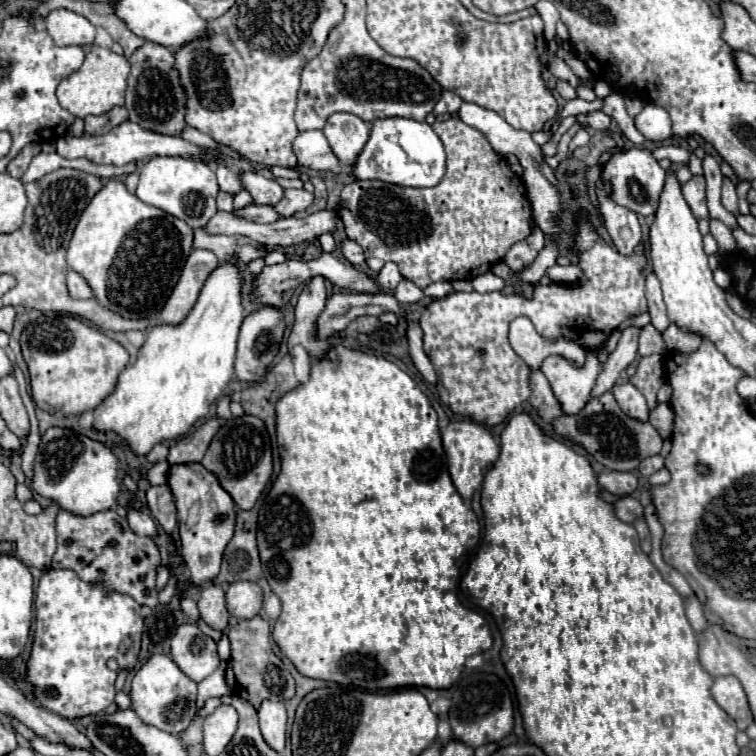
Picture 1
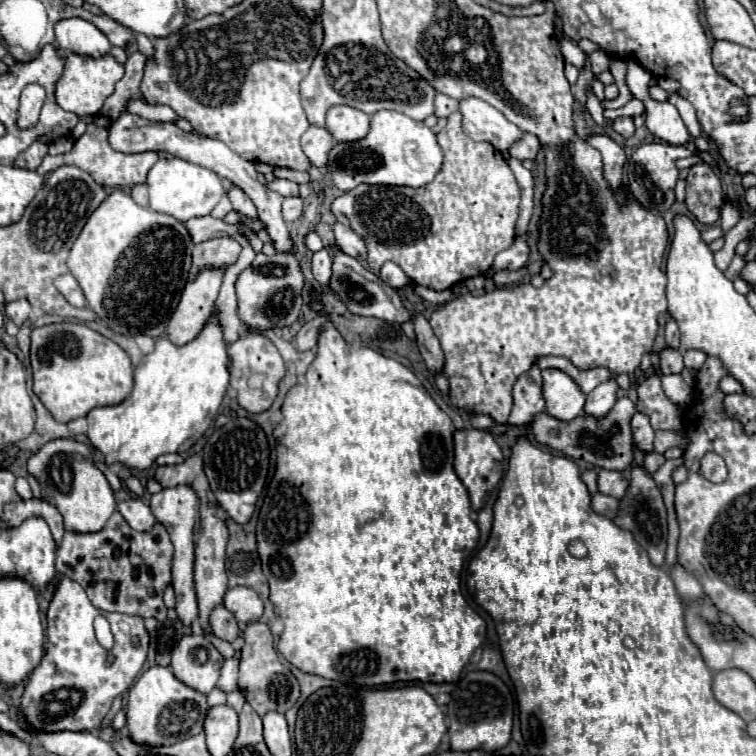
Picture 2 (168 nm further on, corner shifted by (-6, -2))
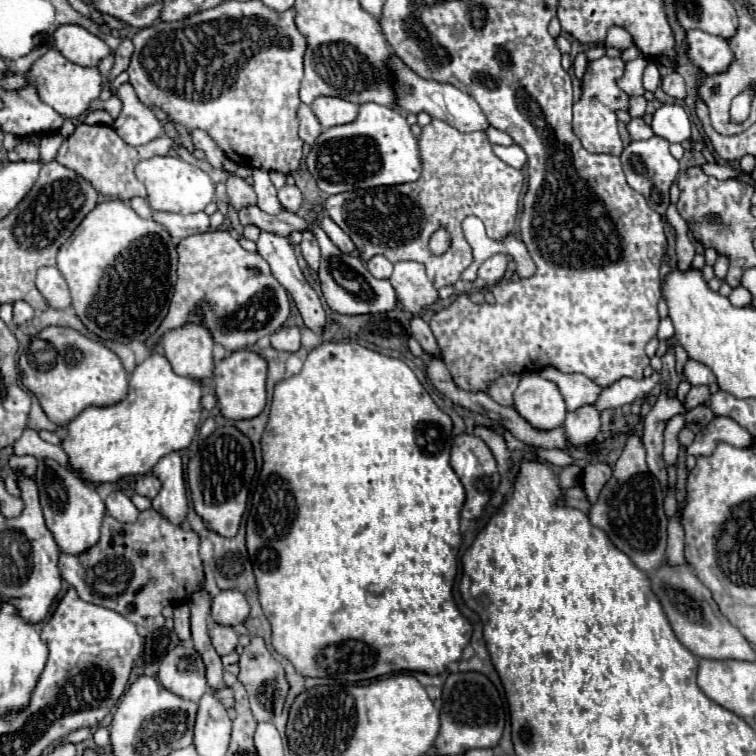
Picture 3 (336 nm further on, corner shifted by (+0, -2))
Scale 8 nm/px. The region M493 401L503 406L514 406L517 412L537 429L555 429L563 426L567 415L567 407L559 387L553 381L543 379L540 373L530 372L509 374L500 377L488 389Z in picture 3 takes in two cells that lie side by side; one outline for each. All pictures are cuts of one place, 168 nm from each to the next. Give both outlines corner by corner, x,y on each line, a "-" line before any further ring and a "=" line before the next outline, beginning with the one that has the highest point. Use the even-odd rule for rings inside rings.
522,373
524,378
514,394
517,412
537,429
555,429
563,426
567,407
559,387
553,381
543,379
540,373
=
521,373
500,377
490,385
488,389
489,397
499,405
514,406
514,394
521,378
524,378

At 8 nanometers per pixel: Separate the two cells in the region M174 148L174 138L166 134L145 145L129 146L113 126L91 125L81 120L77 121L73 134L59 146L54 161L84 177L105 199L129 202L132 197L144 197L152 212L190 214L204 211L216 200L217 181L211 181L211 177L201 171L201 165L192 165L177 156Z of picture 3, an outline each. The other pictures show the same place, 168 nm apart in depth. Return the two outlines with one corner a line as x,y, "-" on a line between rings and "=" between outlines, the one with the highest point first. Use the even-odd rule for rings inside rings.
83,120
77,121
72,135
65,138
59,146
54,161
75,171
95,187
98,194
105,199
121,199
129,202
132,197
146,198
146,188
138,181
136,168
144,159
174,153
174,138
164,134
155,141
140,146
129,146
113,129
103,124
91,125
=
176,153
156,156
139,162
136,168
138,181
146,188
146,200
152,212
190,214
204,211
209,203
216,200
217,181
201,171
201,165
187,163

